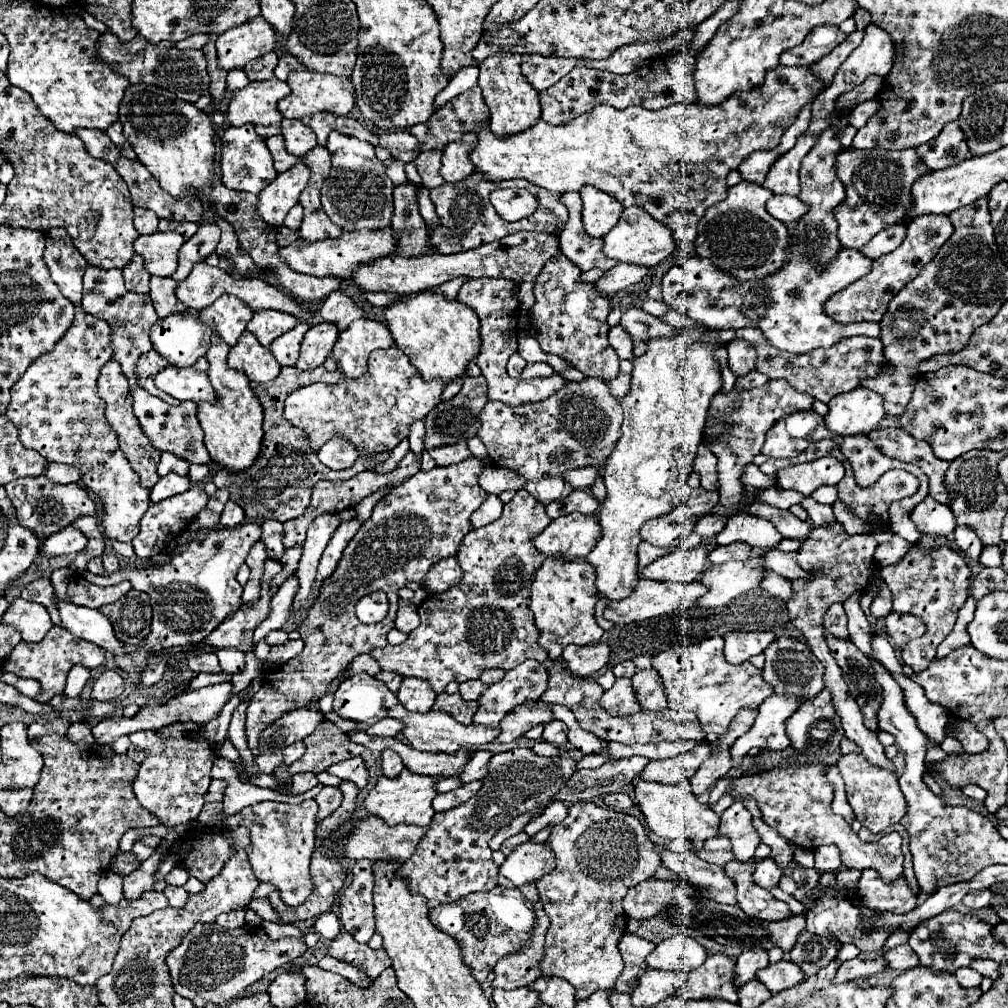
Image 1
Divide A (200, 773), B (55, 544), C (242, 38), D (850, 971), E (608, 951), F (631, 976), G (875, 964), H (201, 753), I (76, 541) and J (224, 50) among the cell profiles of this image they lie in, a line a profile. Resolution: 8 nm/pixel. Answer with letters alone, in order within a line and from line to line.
A H
B I
C J
D G
E
F

